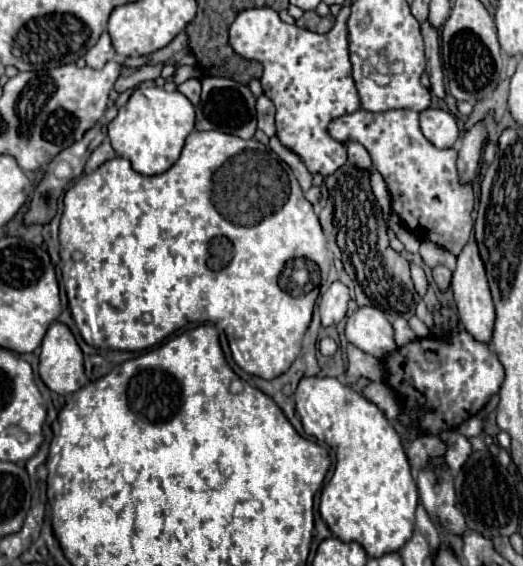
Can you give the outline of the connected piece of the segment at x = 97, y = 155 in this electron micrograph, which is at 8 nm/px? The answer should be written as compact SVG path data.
M106 139L100 147L96 147L94 151L92 151L92 155L90 155L90 159L86 161L86 167L84 167L84 173L92 173L94 169L98 169L104 161L108 161L108 159L114 159L116 157L116 153L114 153L114 149L112 149L112 145L110 145L110 141Z

